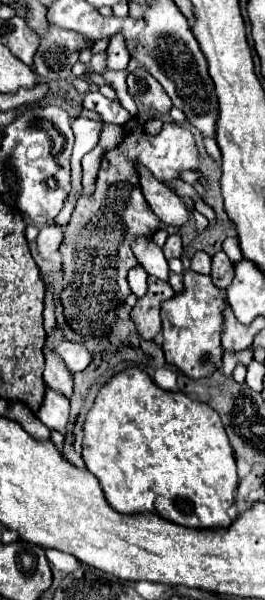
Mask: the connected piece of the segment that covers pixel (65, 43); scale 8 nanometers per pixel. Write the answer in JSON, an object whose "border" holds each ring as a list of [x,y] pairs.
{"border":[[[47,23],[47,33],[41,37],[41,45],[33,57],[33,69],[47,81],[69,79],[71,67],[85,47],[91,47],[87,37],[79,37],[79,33]]]}

